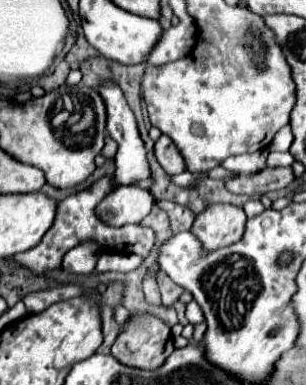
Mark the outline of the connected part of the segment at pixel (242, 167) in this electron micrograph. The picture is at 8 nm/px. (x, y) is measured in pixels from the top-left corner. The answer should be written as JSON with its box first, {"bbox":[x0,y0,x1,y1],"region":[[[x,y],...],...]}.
{"bbox":[222,149,268,175],"region":[[[260,149],[256,153],[250,153],[250,155],[236,155],[236,157],[228,157],[222,167],[234,171],[234,173],[240,173],[240,175],[250,175],[250,173],[258,173],[260,169],[264,169],[266,165],[266,155],[268,155],[268,149]]]}

